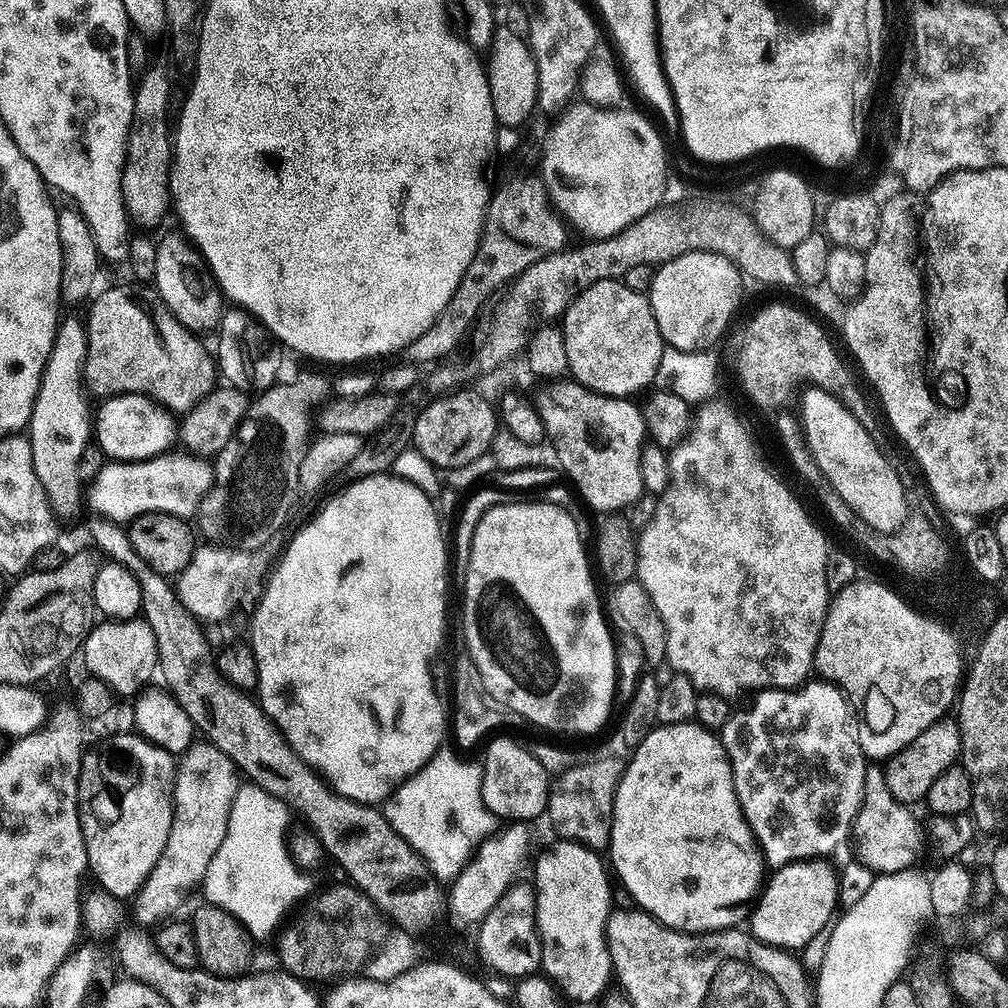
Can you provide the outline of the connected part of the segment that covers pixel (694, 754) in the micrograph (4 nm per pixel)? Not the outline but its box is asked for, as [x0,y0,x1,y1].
[606,722,766,932]

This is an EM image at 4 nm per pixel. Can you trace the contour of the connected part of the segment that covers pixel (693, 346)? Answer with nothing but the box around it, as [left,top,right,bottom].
[646,253,742,352]

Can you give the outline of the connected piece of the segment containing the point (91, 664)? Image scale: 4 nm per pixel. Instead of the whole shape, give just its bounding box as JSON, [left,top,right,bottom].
[83,618,158,697]

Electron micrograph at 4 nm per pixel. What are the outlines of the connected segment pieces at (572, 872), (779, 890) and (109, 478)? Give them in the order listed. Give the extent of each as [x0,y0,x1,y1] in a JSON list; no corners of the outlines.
[[536,839,613,1004],[750,858,840,950],[87,450,214,522]]

